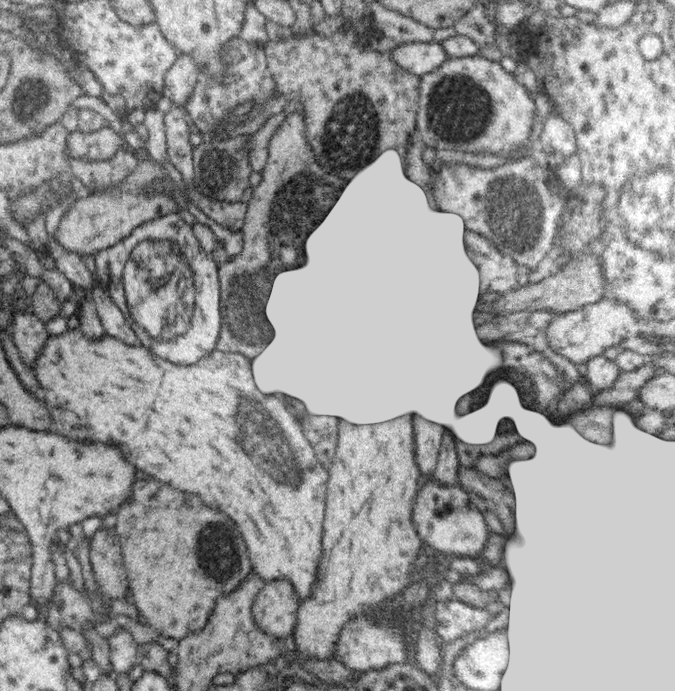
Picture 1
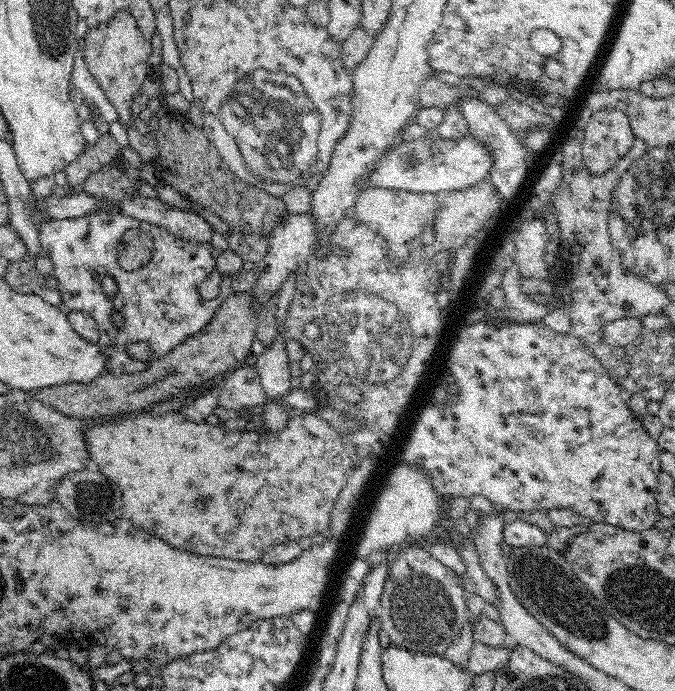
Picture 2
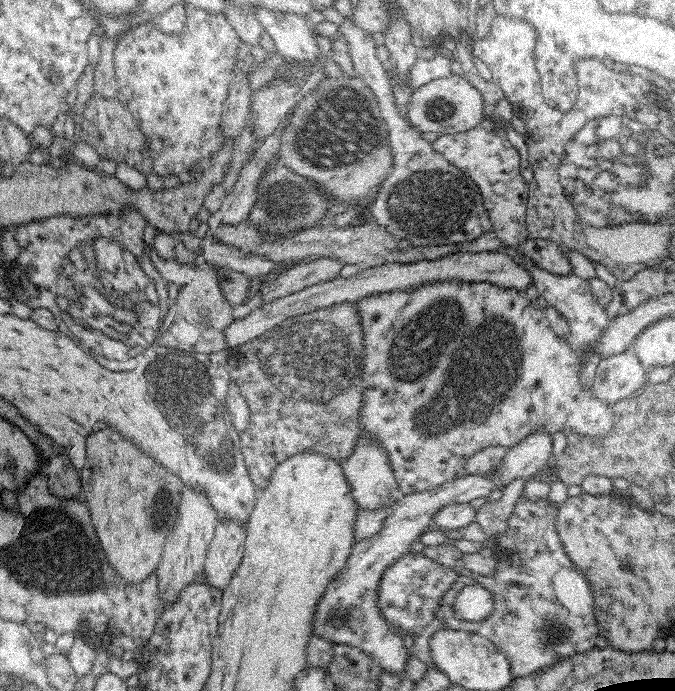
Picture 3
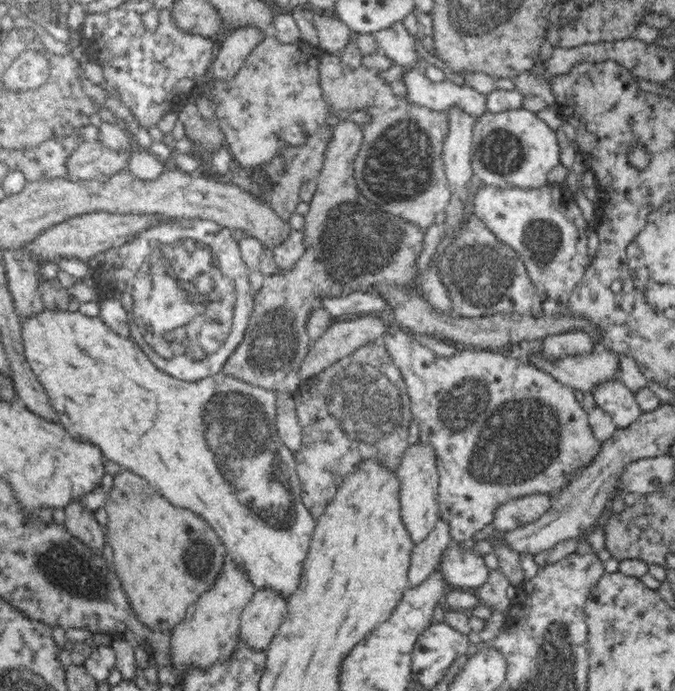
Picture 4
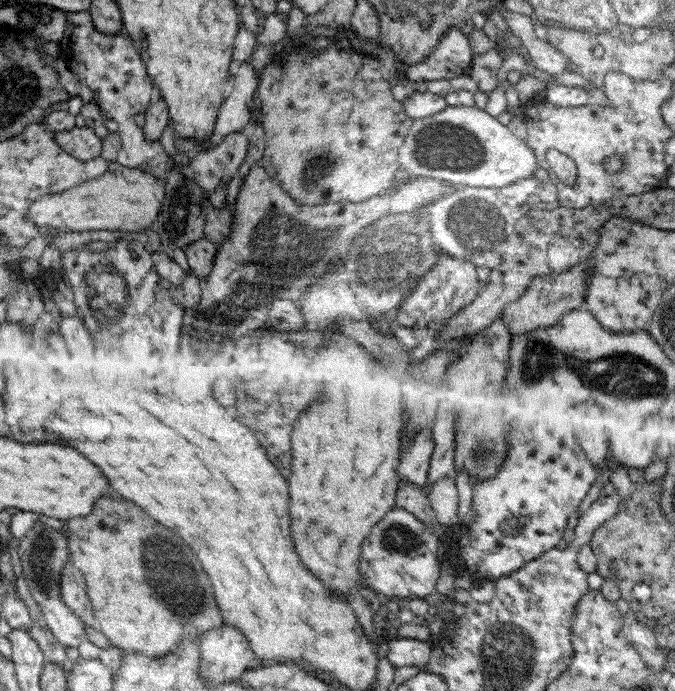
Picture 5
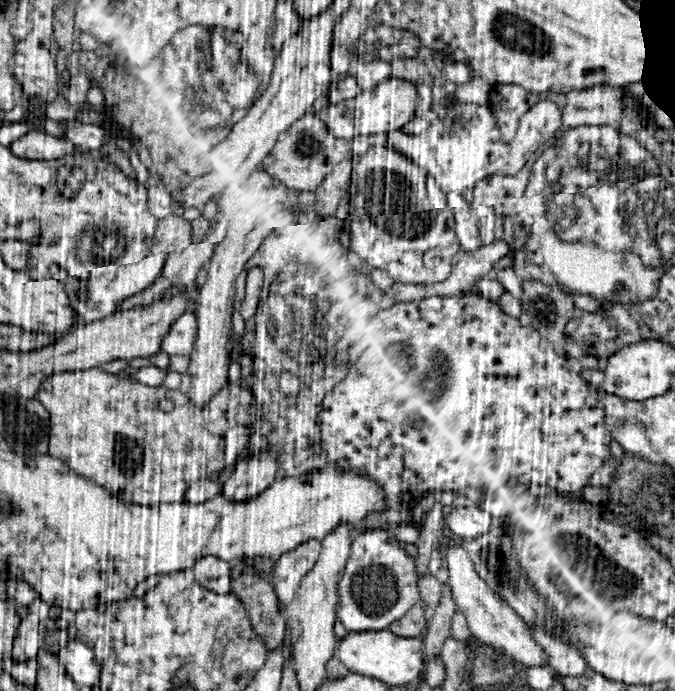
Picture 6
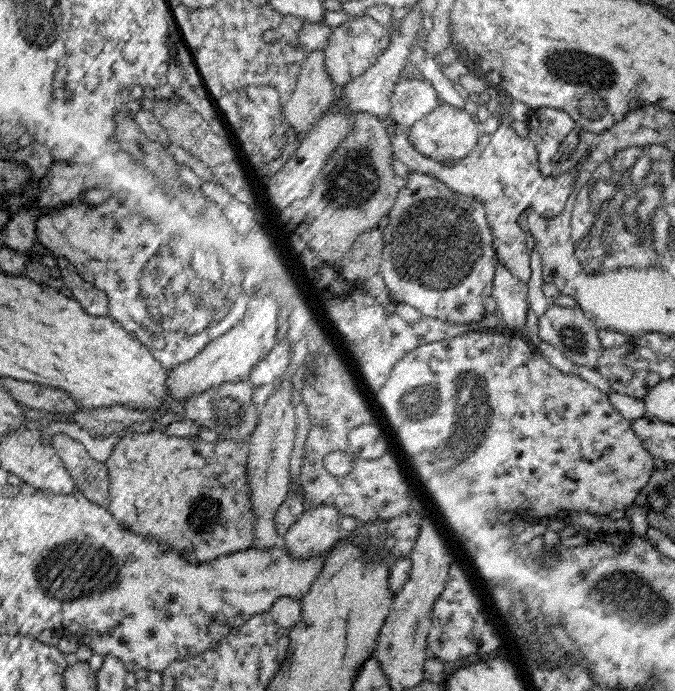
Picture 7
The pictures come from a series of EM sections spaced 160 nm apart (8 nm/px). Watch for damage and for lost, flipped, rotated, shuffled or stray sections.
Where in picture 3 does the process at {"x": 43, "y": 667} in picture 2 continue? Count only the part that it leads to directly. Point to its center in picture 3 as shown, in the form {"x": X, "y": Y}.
{"x": 61, "y": 675}

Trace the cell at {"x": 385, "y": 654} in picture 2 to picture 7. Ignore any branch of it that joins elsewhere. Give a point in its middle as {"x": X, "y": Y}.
{"x": 495, "y": 688}

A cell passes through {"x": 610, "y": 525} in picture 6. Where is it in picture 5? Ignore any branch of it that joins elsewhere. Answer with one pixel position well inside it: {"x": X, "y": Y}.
{"x": 604, "y": 668}

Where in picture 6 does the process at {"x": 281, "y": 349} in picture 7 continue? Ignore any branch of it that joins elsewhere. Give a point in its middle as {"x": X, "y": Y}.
{"x": 181, "y": 339}

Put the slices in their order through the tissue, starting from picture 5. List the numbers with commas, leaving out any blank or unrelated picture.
5, 1, 4, 3, 7, 6, 2

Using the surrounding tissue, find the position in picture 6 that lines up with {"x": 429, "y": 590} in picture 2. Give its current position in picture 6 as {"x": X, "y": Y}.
{"x": 388, "y": 569}

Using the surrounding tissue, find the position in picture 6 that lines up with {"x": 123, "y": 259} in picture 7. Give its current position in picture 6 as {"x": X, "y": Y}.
{"x": 44, "y": 209}

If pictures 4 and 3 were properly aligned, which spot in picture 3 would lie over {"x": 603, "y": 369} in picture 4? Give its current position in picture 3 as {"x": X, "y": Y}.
{"x": 559, "y": 275}

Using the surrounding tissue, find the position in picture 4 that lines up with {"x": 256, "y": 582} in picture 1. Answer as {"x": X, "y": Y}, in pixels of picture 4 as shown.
{"x": 236, "y": 606}

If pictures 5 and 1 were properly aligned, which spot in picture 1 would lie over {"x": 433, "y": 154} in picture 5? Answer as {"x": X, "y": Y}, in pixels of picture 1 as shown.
{"x": 454, "y": 118}

